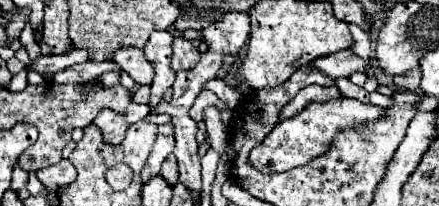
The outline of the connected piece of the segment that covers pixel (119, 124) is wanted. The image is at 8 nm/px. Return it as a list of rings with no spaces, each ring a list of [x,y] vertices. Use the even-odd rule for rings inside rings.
[[[101,110],[95,118],[95,124],[103,130],[103,138],[107,144],[123,142],[127,132],[127,122],[123,114],[115,114],[113,110]]]

